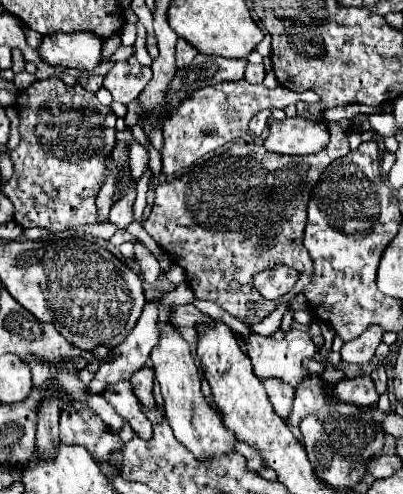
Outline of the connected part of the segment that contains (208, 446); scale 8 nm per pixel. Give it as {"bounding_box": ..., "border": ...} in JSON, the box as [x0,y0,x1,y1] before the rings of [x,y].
{"bounding_box":[151,322,235,460],"border":[[[167,322],[167,326],[161,330],[159,344],[151,352],[151,362],[153,362],[155,378],[161,384],[165,416],[169,418],[169,424],[173,428],[175,438],[187,450],[191,450],[197,460],[205,460],[205,458],[211,458],[211,456],[217,456],[217,454],[235,452],[233,432],[226,429],[221,422],[221,418],[211,410],[211,406],[203,398],[199,370],[197,370],[195,360],[191,356],[189,344],[181,336],[179,328],[173,322]]]}

